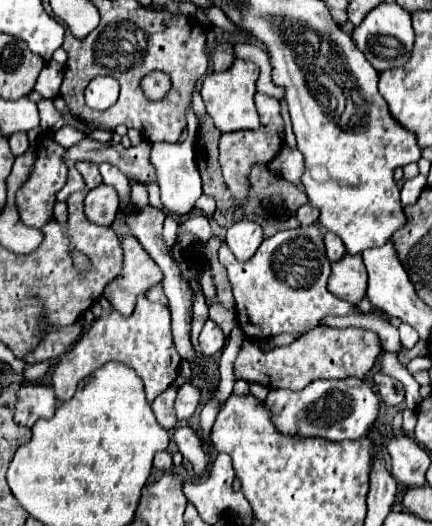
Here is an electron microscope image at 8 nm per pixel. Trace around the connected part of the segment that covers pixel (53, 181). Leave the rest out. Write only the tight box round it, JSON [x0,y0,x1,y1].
[16,133,68,227]

